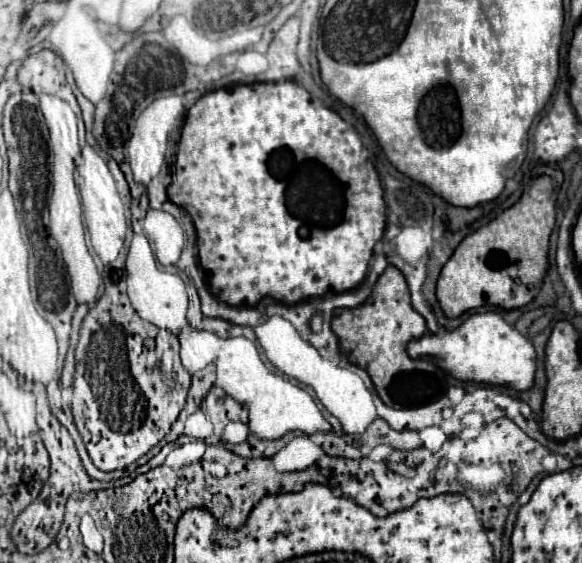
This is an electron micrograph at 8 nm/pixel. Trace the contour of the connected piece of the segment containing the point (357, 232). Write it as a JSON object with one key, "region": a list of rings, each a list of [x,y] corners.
{"region":[[[294,81],[234,85],[200,97],[186,115],[182,139],[176,153],[176,165],[172,169],[172,183],[168,187],[168,197],[172,203],[184,207],[194,221],[198,235],[198,257],[202,269],[206,271],[212,295],[232,307],[256,307],[264,297],[272,297],[280,303],[294,305],[302,299],[324,297],[328,293],[344,293],[356,289],[368,271],[374,245],[382,239],[386,229],[384,191],[376,167],[370,159],[370,153],[362,145],[356,129],[348,125],[336,111],[328,109],[322,101],[312,99],[310,93]]]}

